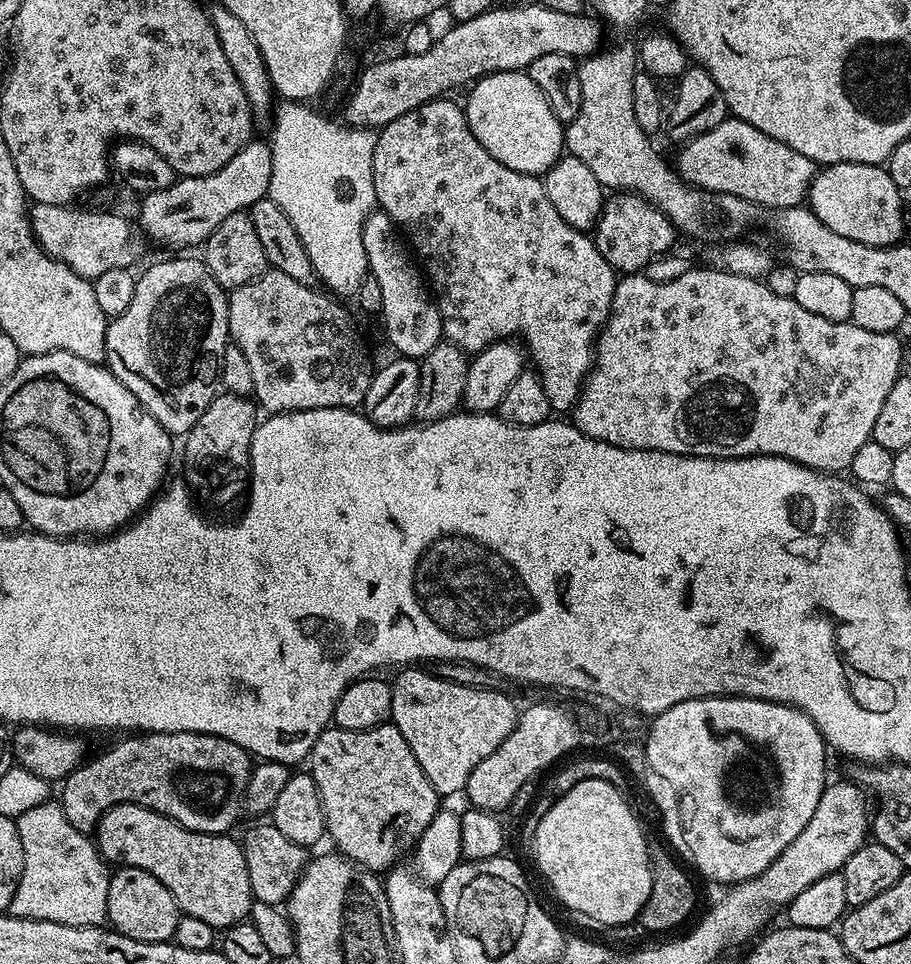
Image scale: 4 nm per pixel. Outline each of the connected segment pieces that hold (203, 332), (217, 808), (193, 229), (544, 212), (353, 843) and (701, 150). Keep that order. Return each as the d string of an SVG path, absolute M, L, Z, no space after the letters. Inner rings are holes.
M203 259L160 260L136 278L134 299L122 314L111 317L106 330L106 366L138 398L140 405L170 434L186 434L202 418L218 394L220 367L228 348L228 298L225 289L208 273Z
M145 732L132 734L101 756L85 759L79 768L65 776L58 803L74 829L91 833L100 819L116 804L140 804L169 816L183 828L195 832L228 834L245 811L244 795L254 767L253 757L244 748L221 736L201 732Z
M259 138L249 140L246 147L222 170L205 176L180 176L166 190L154 190L143 197L140 204L138 228L145 237L153 236L168 248L192 248L218 230L218 225L230 214L251 208L254 202L268 196L270 170L272 169L272 146Z
M452 98L426 102L402 114L402 118L394 118L394 122L390 122L385 128L379 129L372 159L374 194L379 211L385 212L390 217L393 224L406 237L411 251L422 261L423 275L434 293L436 307L439 308L440 317L442 317L443 339L456 344L463 352L475 354L496 340L519 338L531 363L532 360L536 363L535 371L546 390L546 398L550 402L553 413L571 413L576 406L576 399L580 396L580 389L584 387L584 379L588 377L596 359L596 338L600 335L600 330L608 321L609 316L612 315L612 299L616 293L618 274L612 269L610 262L606 262L606 258L598 254L595 239L588 232L579 232L577 228L570 226L570 222L566 222L566 218L562 218L562 214L554 210L550 198L546 198L543 179L540 176L528 176L525 172L515 172L510 170L510 166L498 162L498 158L489 154L482 146L482 142L474 138L468 119L464 116L463 107L448 99Z
M389 722L371 728L365 732L355 732L354 730L342 730L335 726L329 726L324 729L324 733L318 738L318 742L314 742L312 747L312 755L310 757L310 774L314 778L314 782L318 786L318 794L322 798L322 806L324 807L324 827L326 829L327 839L336 843L335 851L339 855L349 859L354 864L368 869L370 872L377 874L383 873L383 868L388 868L400 856L400 851L404 848L404 843L415 841L426 830L426 826L430 826L430 822L434 818L434 814L441 811L442 798L434 790L434 786L430 786L430 782L426 778L426 774L422 774L422 766L418 766L418 758L414 758L414 750L410 750L410 746L406 746L406 738L402 738L402 734L396 725Z
M735 118L724 120L714 126L714 130L706 130L683 141L679 148L674 167L686 183L706 192L734 194L761 209L801 207L818 171L818 165L806 158L806 154L790 150L790 146L778 142L778 138L762 134L758 126L750 126L750 122Z

